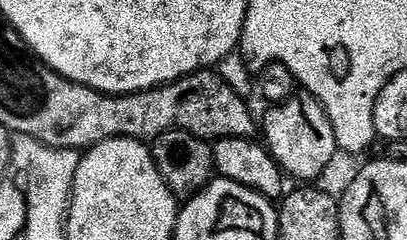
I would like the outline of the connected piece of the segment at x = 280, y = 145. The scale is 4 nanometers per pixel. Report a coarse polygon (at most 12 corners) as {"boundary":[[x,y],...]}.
{"boundary":[[310,96],[288,97],[264,118],[265,145],[288,175],[311,184],[339,145]]}

